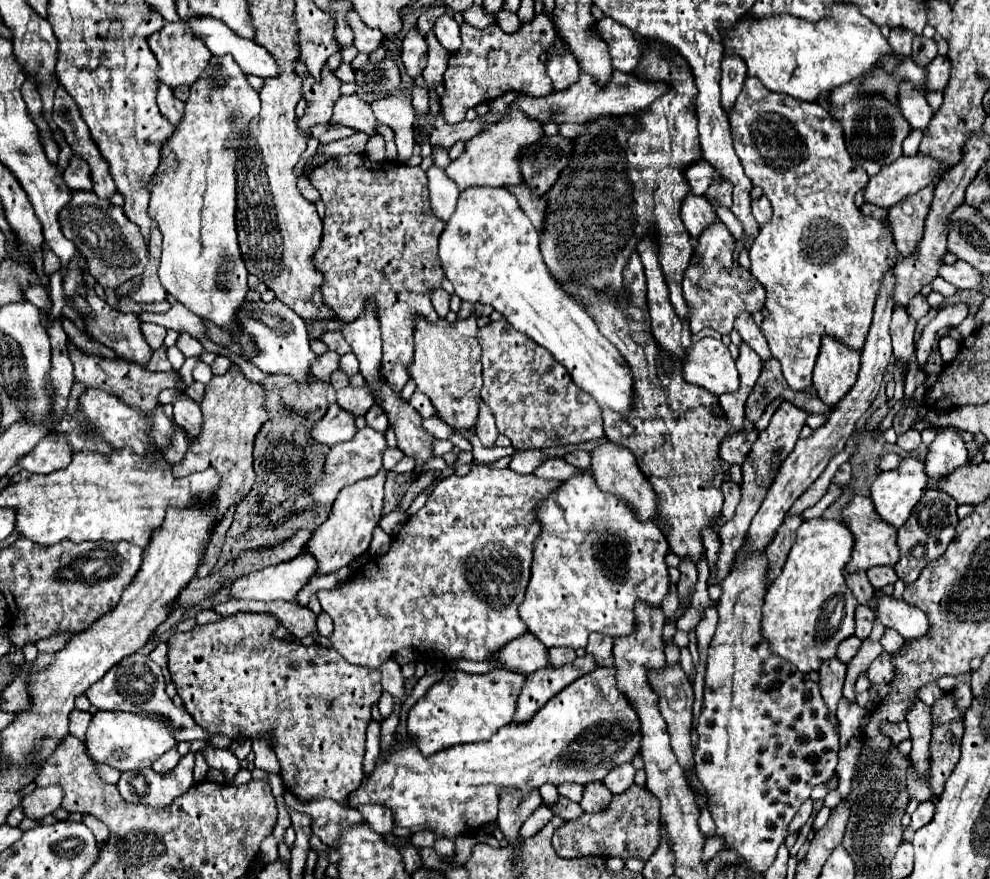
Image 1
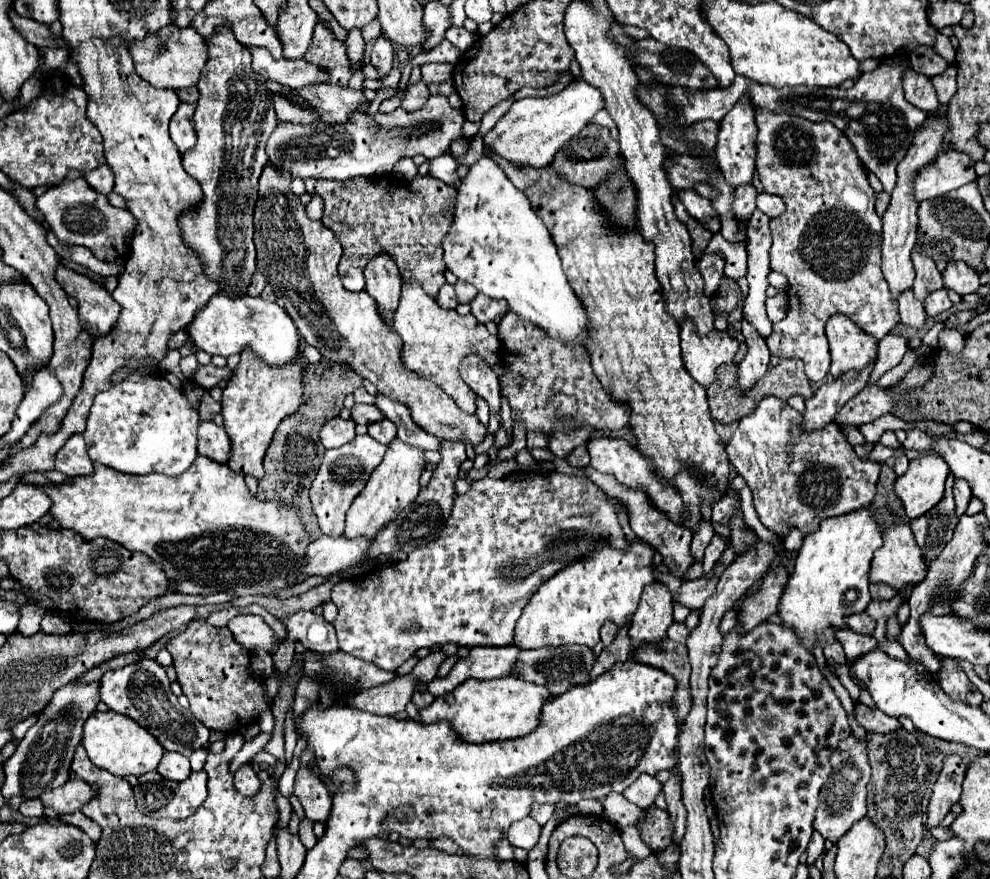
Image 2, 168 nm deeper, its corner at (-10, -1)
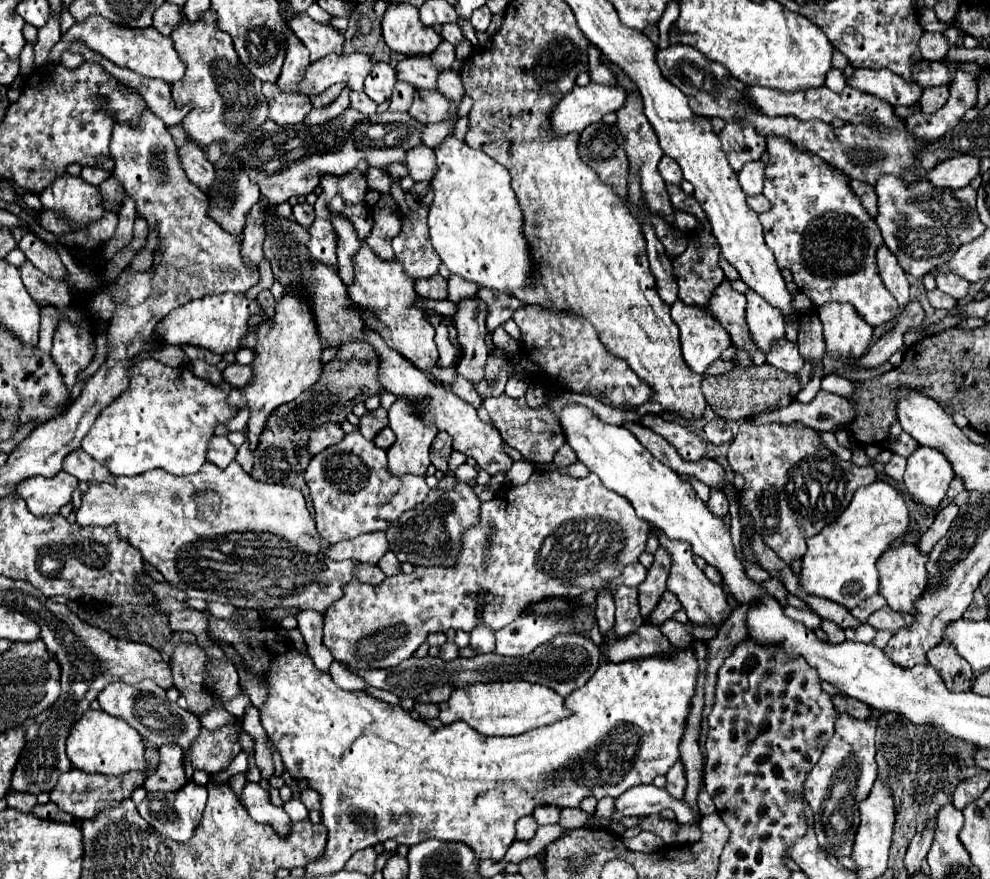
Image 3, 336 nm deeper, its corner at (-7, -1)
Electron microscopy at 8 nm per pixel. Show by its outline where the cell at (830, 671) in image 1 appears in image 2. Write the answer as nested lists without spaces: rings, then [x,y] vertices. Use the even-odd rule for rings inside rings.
[[[838,640],[826,644],[826,646],[824,646],[824,654],[826,654],[826,658],[830,658],[830,660],[834,660],[834,662],[838,662],[838,664],[846,664],[846,656],[844,656],[842,644],[840,644]]]

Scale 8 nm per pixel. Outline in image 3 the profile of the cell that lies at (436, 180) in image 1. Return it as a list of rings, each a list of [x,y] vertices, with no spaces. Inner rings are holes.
[[[419,146],[413,148],[405,160],[405,166],[409,168],[409,176],[415,182],[427,182],[431,180],[431,176],[435,176],[435,152],[433,148],[427,146]]]

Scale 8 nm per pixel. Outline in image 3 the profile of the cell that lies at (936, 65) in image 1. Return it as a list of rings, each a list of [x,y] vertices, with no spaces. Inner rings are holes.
[[[935,86],[935,88],[925,88],[923,90],[923,96],[921,96],[921,108],[923,112],[927,114],[933,114],[937,112],[945,102],[947,102],[947,96],[949,96],[949,86]]]

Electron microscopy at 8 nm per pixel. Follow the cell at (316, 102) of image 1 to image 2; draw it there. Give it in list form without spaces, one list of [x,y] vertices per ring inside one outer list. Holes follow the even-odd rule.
[[[316,24],[312,44],[306,52],[306,60],[330,68],[330,82],[348,86],[352,68],[346,56],[346,46],[340,40],[336,40],[336,36],[330,30],[326,30],[324,24]]]

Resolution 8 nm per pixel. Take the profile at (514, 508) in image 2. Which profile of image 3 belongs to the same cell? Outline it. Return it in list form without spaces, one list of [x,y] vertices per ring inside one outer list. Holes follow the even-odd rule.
[[[541,472],[513,490],[499,490],[489,502],[481,502],[479,520],[463,530],[461,550],[453,566],[413,568],[411,574],[387,576],[381,584],[361,584],[355,578],[347,582],[343,598],[325,612],[323,644],[331,650],[333,658],[351,668],[391,668],[407,660],[429,634],[445,634],[449,628],[469,634],[479,624],[491,628],[491,632],[499,632],[499,628],[525,616],[531,604],[543,598],[579,596],[619,576],[645,550],[649,524],[635,516],[627,498],[605,488],[595,474],[571,478],[559,472]],[[479,588],[483,590],[481,618],[477,612]]]

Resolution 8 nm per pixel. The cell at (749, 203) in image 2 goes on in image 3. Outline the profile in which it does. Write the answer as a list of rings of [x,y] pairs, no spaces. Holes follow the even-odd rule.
[[[757,162],[745,164],[745,168],[739,172],[739,184],[747,196],[755,196],[763,192],[763,176],[765,176],[765,166]]]

